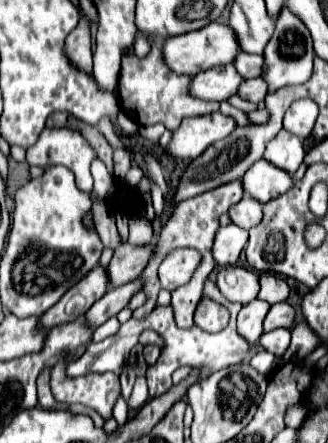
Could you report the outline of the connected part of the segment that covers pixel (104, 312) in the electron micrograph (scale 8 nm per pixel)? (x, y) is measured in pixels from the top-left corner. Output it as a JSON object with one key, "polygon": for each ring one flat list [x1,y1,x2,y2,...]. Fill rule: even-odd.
{"polygon":[[130,282,126,286,118,286,106,292,106,296,102,296,98,302,92,304,92,308,84,314,86,324,90,324,90,328,98,328,100,324,104,324,108,318,116,316,122,308,128,306,130,296,140,290,140,282]]}

